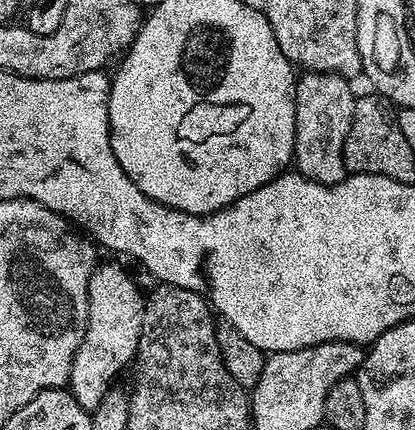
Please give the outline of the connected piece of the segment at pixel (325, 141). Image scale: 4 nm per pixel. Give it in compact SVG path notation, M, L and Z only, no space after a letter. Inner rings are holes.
M304 71L296 80L296 153L294 156L294 167L301 175L305 175L310 181L318 181L327 187L333 187L335 183L341 183L346 178L344 170L344 145L346 143L346 133L350 131L350 121L354 117L354 105L358 98L357 92L352 92L352 87L347 78L343 75L335 75L329 71Z

